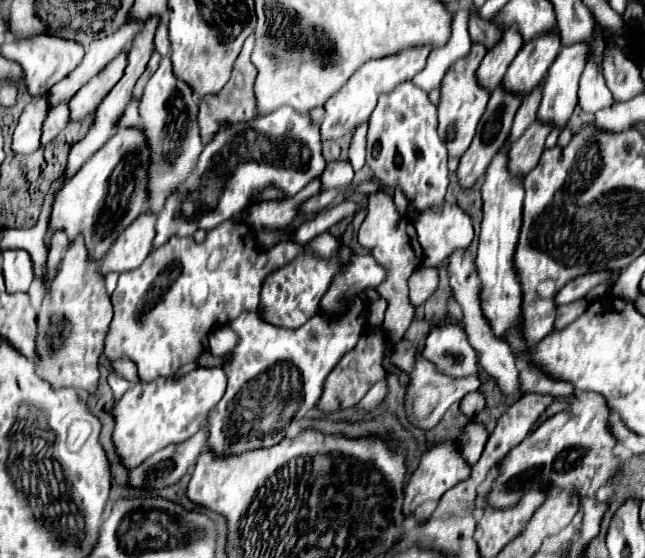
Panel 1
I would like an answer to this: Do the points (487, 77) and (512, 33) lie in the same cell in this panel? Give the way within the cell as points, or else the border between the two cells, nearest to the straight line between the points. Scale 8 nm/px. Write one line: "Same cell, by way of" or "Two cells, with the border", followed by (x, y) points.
Same cell, by way of (503, 57)

